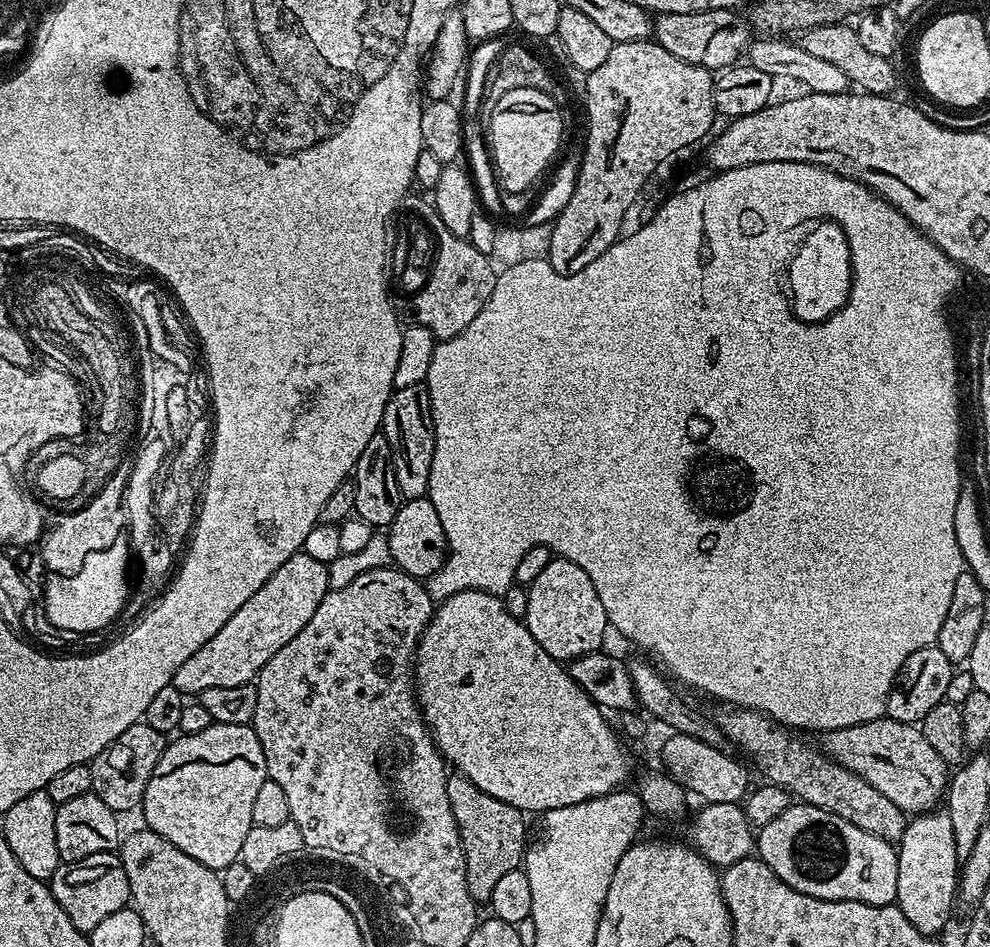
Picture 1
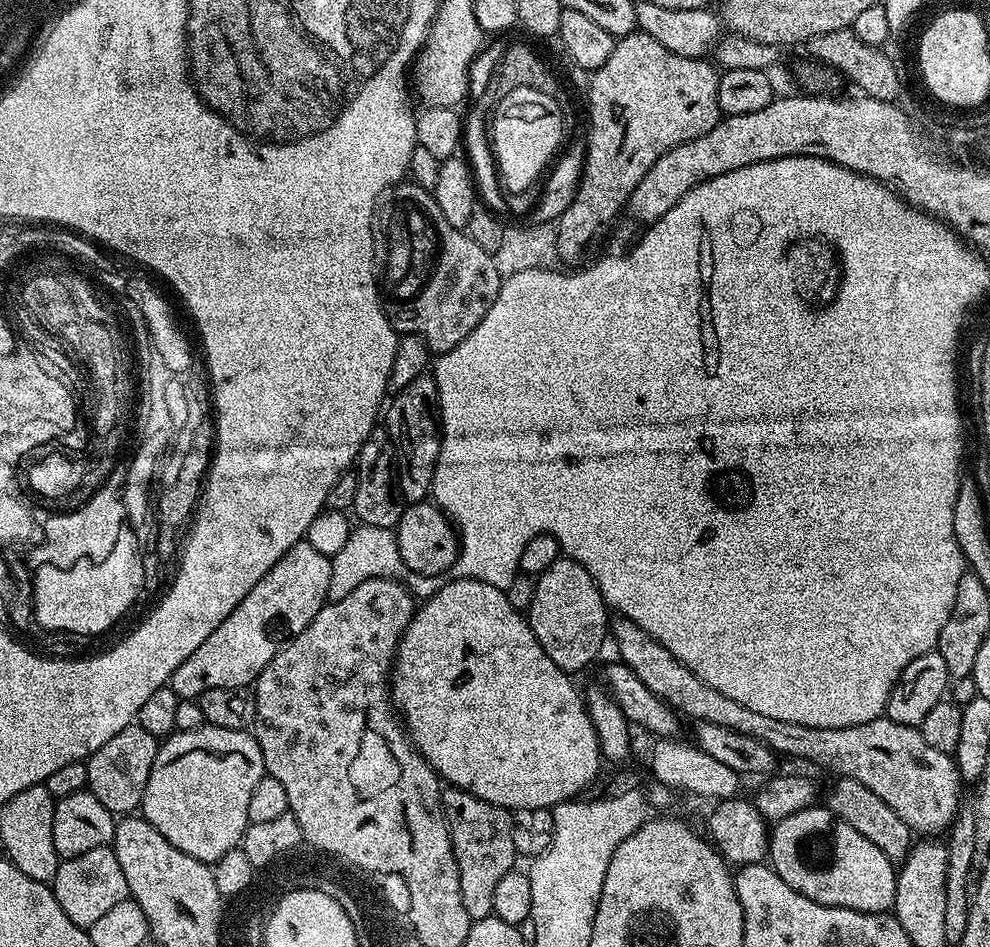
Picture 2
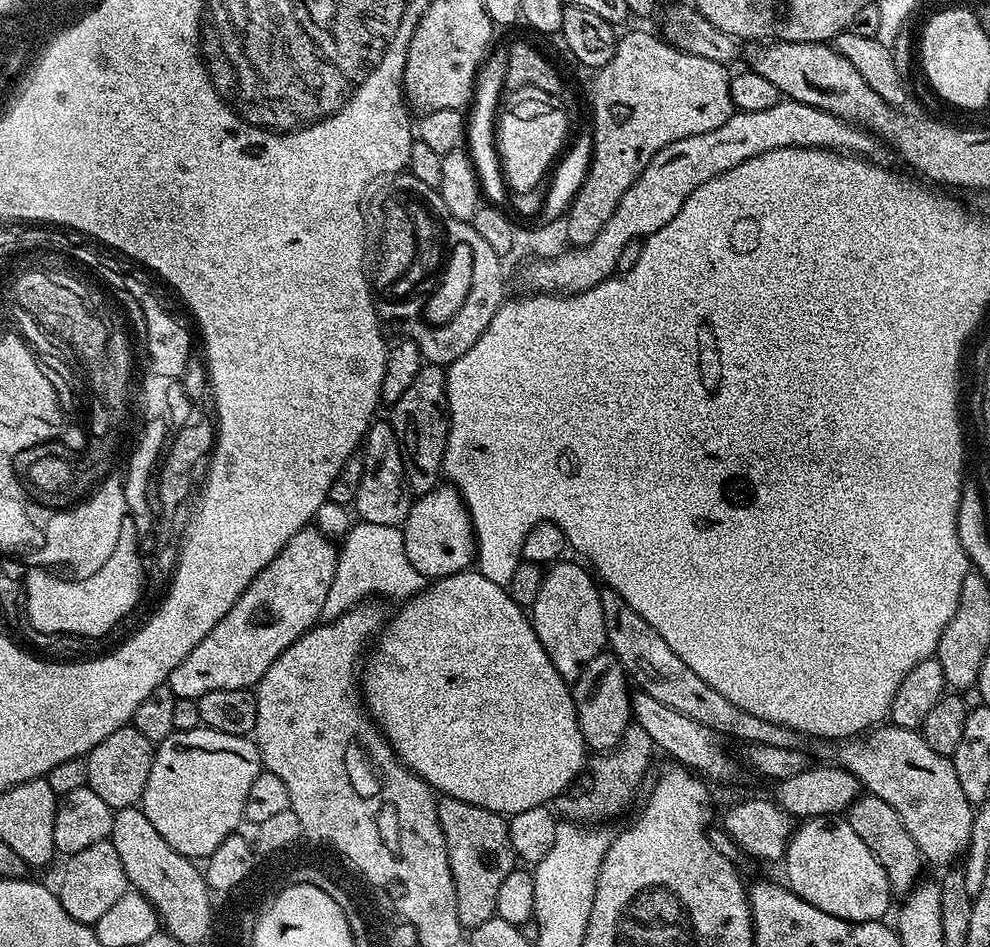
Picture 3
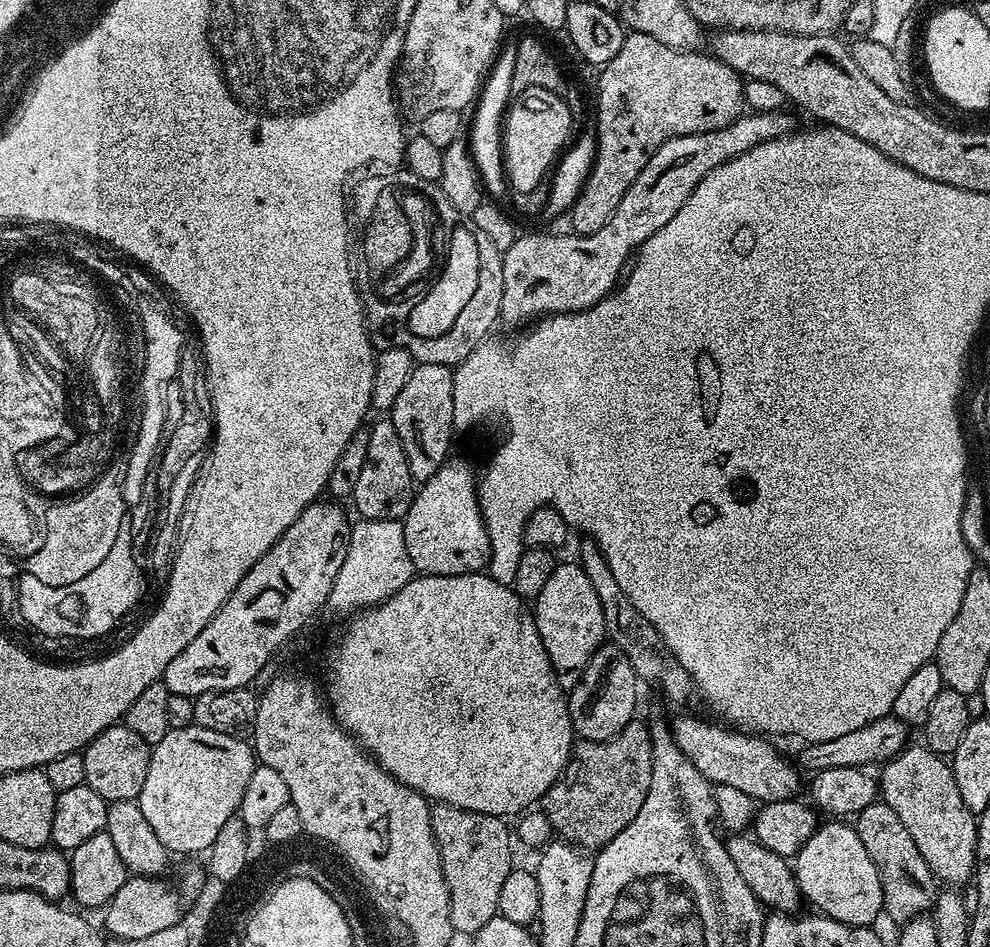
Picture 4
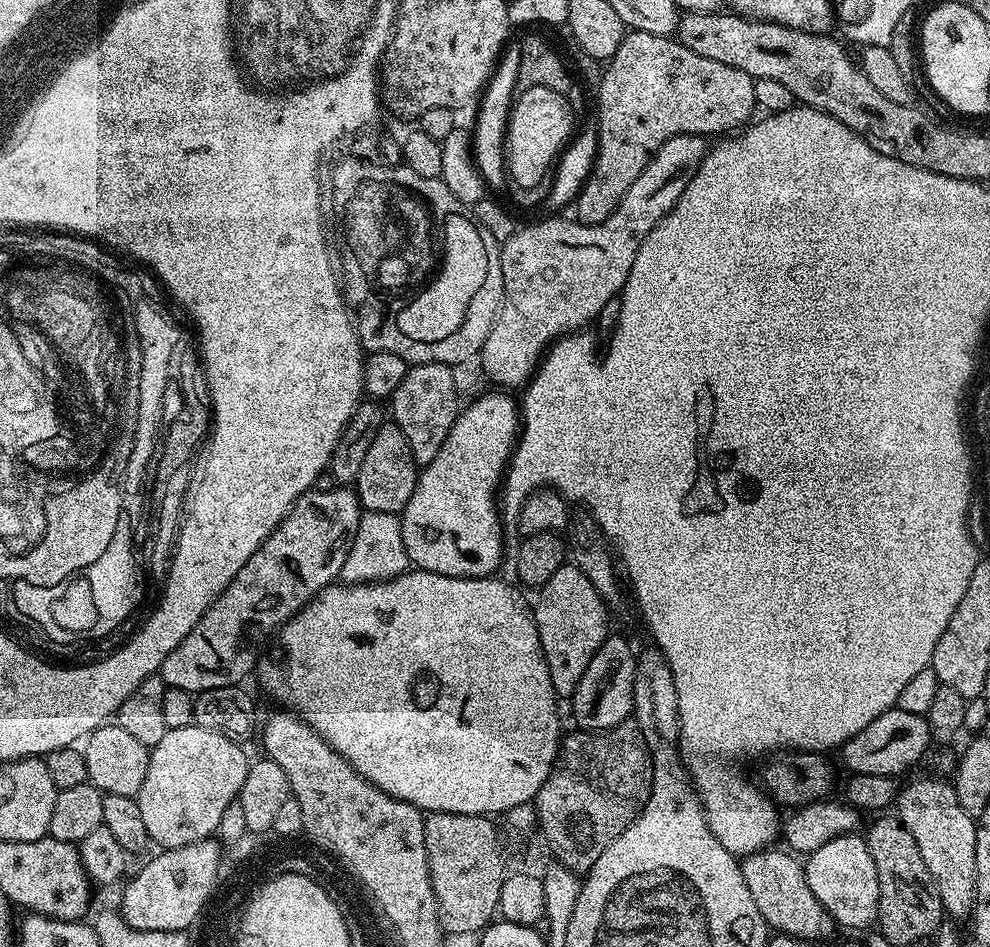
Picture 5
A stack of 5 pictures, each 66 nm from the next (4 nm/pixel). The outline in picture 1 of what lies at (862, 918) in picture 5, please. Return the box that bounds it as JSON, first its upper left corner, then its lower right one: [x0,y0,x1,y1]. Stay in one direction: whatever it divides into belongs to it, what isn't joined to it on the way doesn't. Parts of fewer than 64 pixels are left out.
[755,802,898,906]

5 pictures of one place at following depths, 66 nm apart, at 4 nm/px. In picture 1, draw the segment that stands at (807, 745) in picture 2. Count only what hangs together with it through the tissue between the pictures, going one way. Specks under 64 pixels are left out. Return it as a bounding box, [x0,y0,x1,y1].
[818,718,950,814]

